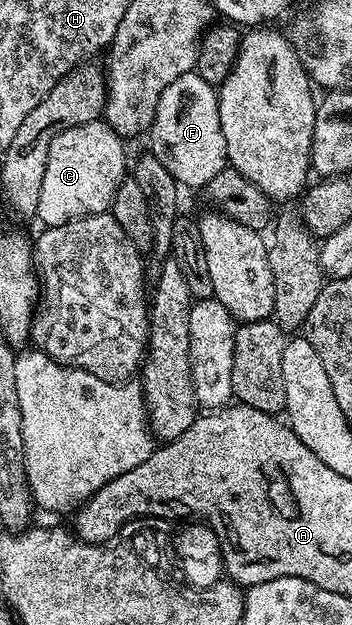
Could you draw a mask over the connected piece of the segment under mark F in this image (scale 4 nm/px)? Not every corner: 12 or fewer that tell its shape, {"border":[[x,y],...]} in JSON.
{"border":[[195,71],[158,99],[150,151],[177,186],[229,168],[217,86]]}

